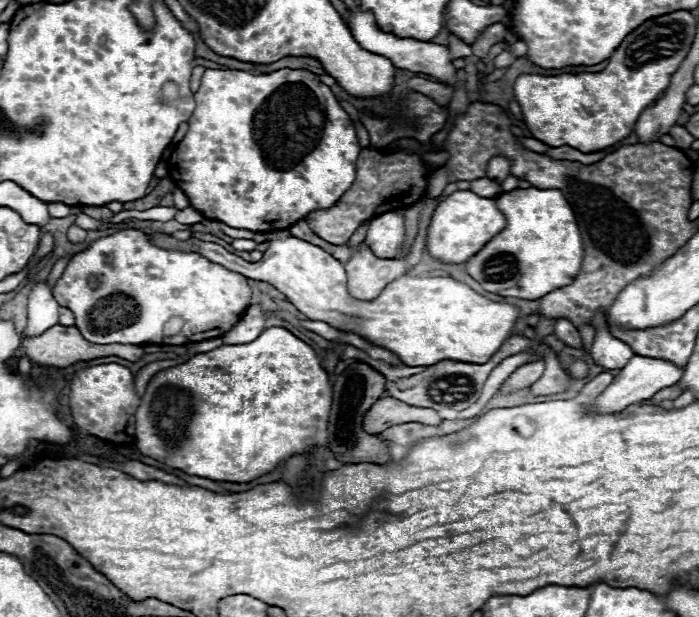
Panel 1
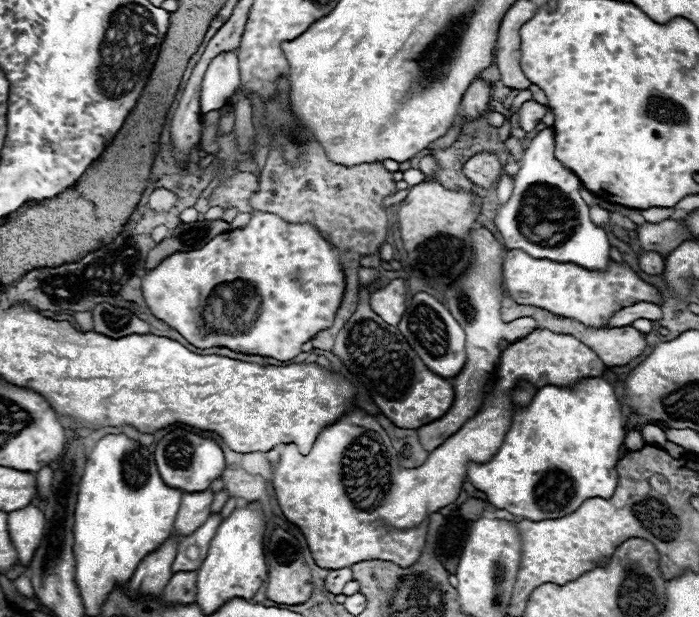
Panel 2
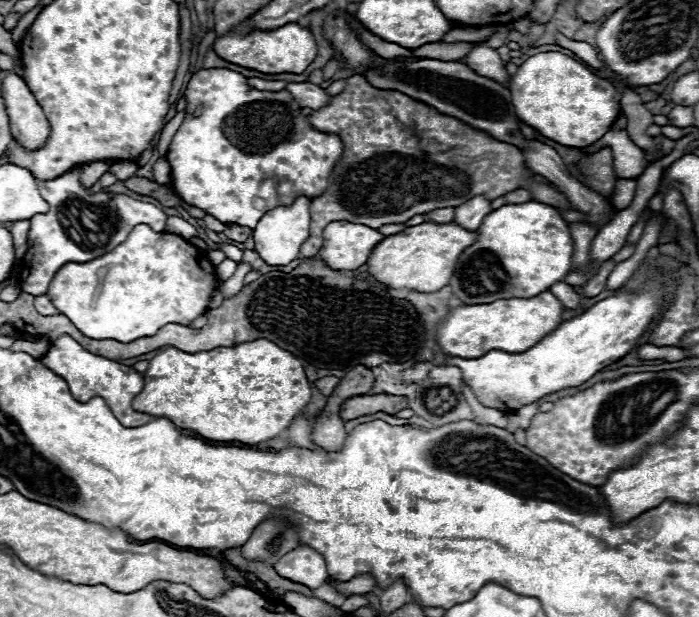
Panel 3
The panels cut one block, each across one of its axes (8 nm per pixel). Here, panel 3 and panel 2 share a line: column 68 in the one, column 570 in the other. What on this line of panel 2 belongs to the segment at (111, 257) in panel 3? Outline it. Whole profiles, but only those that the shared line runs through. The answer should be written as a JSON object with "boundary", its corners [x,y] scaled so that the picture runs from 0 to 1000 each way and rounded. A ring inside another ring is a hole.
{"boundary":[[[747,405],[724,408],[724,431],[718,434],[721,467],[730,483],[750,496],[767,496],[784,502],[795,512],[818,515],[833,522],[841,532],[873,532],[870,519],[878,506],[907,496],[913,489],[947,493],[944,467],[921,457],[896,425],[870,425],[870,434],[861,438],[838,438],[824,428],[790,425],[790,421],[767,421],[758,418]]]}

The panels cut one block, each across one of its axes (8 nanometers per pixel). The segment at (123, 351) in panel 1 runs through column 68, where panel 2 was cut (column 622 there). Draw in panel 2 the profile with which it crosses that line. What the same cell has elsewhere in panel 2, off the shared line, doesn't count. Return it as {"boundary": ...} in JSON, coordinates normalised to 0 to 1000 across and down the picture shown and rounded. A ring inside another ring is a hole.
{"boundary":[[[721,473],[721,483],[718,483],[718,512],[721,515],[730,515],[730,519],[738,519],[738,515],[747,515],[747,512],[758,512],[770,522],[770,532],[781,532],[793,541],[815,541],[821,548],[827,548],[830,554],[841,558],[841,564],[847,564],[853,571],[853,577],[864,587],[864,593],[893,593],[898,590],[901,583],[907,583],[910,577],[916,577],[924,564],[924,551],[921,551],[921,541],[916,541],[910,532],[904,528],[890,528],[890,532],[873,532],[873,535],[844,535],[844,532],[835,532],[830,522],[821,522],[821,519],[807,519],[807,515],[798,515],[798,512],[790,512],[787,506],[778,506],[773,499],[761,499],[761,496],[747,496],[747,493],[738,493],[724,473]]]}

